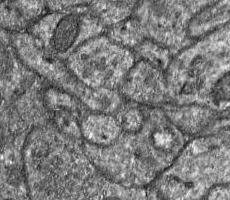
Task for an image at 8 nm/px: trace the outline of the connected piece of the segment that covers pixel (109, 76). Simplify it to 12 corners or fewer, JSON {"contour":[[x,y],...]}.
{"contour":[[103,33],[64,63],[90,88],[119,90],[136,60]]}

